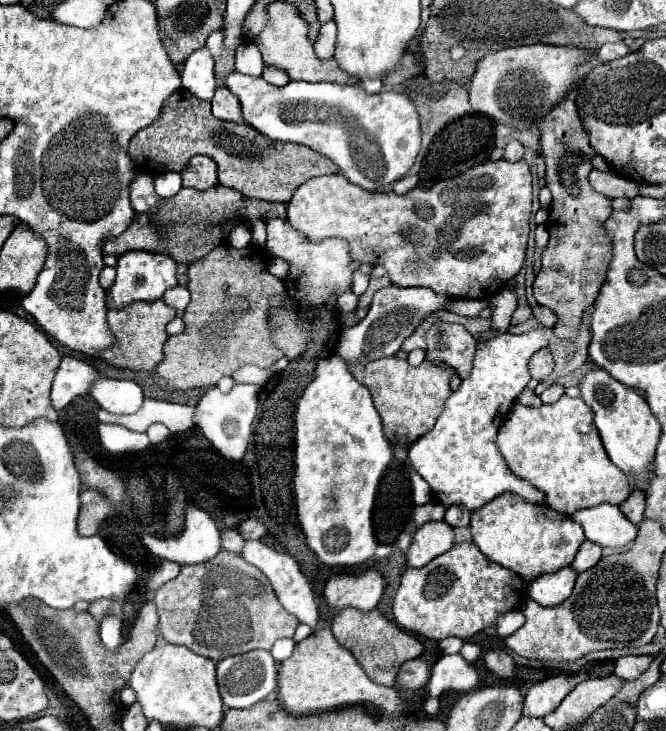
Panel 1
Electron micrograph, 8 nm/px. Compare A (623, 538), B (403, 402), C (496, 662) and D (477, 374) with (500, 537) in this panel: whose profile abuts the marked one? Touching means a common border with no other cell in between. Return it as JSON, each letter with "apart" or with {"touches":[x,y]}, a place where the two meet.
{"A":{"touches":[581,526]},"B":"apart","C":"apart","D":{"touches":[510,494]}}

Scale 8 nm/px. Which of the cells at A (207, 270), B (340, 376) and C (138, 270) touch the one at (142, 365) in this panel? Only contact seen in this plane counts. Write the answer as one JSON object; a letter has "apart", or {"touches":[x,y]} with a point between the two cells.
{"A":{"touches":[163,355]},"B":"apart","C":{"touches":[136,301]}}

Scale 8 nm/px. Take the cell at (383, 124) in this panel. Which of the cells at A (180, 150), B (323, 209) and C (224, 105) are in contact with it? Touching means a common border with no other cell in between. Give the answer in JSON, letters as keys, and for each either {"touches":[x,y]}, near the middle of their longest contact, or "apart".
{"A":{"touches":[295,142]},"B":{"touches":[356,183]},"C":{"touches":[238,100]}}

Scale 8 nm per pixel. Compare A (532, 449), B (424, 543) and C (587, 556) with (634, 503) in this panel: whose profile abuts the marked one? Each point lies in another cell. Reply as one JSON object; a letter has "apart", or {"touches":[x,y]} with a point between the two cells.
{"A":{"touches":[627,498]},"B":"apart","C":"apart"}

